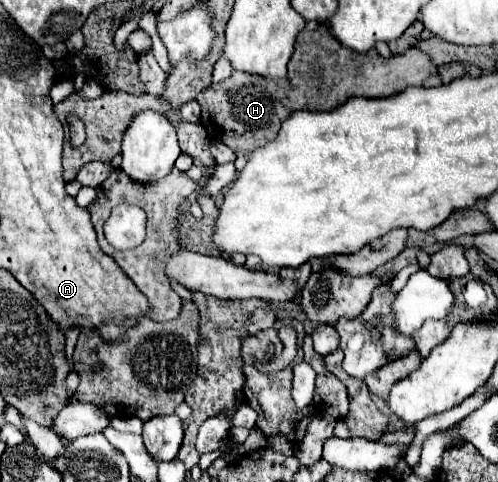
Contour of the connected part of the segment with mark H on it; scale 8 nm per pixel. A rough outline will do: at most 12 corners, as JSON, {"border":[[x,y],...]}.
{"border":[[325,23],[289,73],[233,71],[197,95],[211,141],[249,155],[293,111],[419,87],[431,59],[357,53]]}

